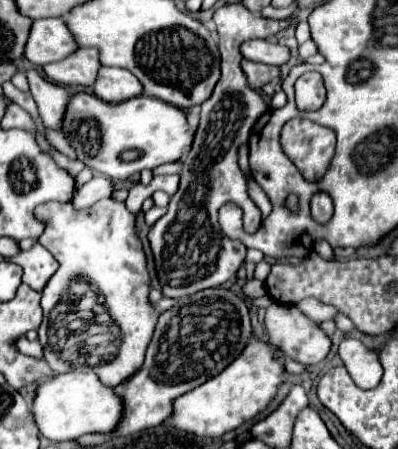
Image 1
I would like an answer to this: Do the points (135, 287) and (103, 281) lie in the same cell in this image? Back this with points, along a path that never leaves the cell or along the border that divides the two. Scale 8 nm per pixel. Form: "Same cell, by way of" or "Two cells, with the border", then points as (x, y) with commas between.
Same cell, by way of (122, 275)

